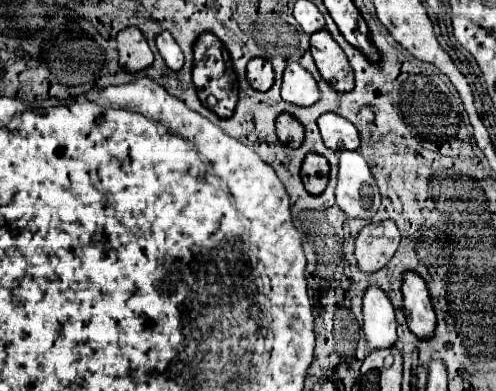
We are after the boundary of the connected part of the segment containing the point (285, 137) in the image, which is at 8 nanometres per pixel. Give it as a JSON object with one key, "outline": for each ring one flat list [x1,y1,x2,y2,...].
{"outline":[[280,114,276,118,276,134,282,144,290,144,292,148,298,148,300,142,304,140,304,126,294,120,292,114]]}

